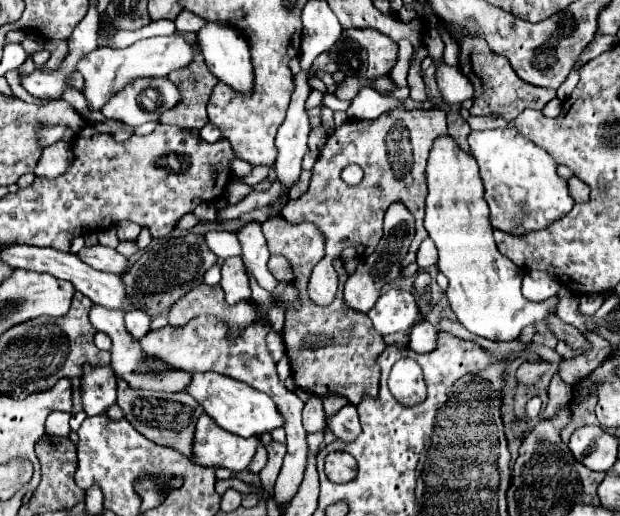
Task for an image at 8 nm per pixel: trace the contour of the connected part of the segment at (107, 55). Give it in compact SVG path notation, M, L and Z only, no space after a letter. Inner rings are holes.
M174 33L168 37L152 37L152 39L142 39L126 49L104 49L98 47L90 53L86 53L76 69L84 75L86 85L84 85L84 97L86 101L98 111L110 97L122 89L122 85L128 85L136 77L164 77L170 75L176 69L188 67L194 61L194 53L200 49L198 39L188 41L182 33Z

